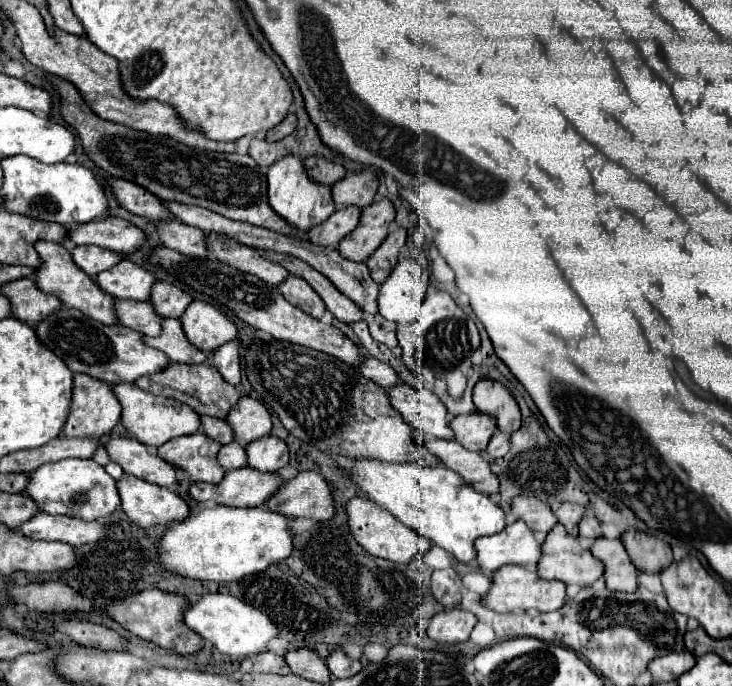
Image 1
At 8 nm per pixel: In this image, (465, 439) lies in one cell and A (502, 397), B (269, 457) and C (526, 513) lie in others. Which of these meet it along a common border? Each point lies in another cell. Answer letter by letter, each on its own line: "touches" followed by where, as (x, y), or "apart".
A: touches (490, 415)
B: apart
C: apart

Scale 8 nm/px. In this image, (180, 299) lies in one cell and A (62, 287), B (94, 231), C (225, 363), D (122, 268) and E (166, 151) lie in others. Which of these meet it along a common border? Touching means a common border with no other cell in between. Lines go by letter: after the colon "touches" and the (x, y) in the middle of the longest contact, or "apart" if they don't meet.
A: apart
B: apart
C: apart
D: touches (149, 290)
E: apart

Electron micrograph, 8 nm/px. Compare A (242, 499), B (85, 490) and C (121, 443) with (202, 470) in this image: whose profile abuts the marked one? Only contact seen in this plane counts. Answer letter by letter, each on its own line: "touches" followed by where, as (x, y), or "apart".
A: touches (210, 482)
B: apart
C: touches (165, 461)

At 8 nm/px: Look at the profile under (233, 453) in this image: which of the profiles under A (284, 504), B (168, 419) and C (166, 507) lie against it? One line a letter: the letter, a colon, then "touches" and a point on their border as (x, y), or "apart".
A: apart
B: apart
C: apart

